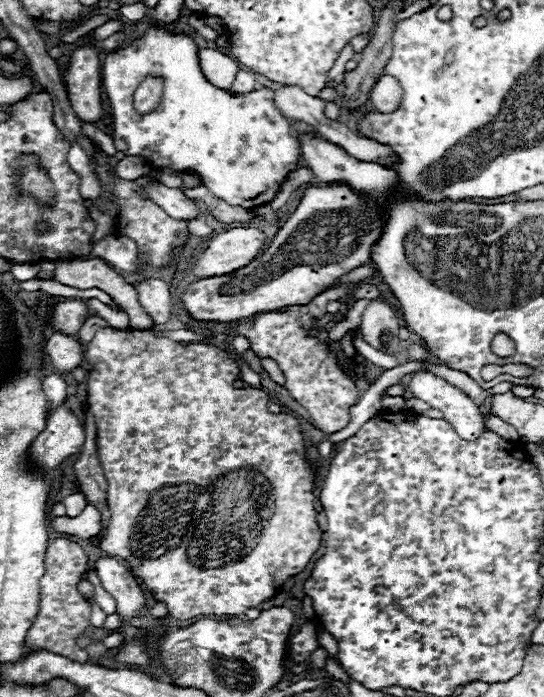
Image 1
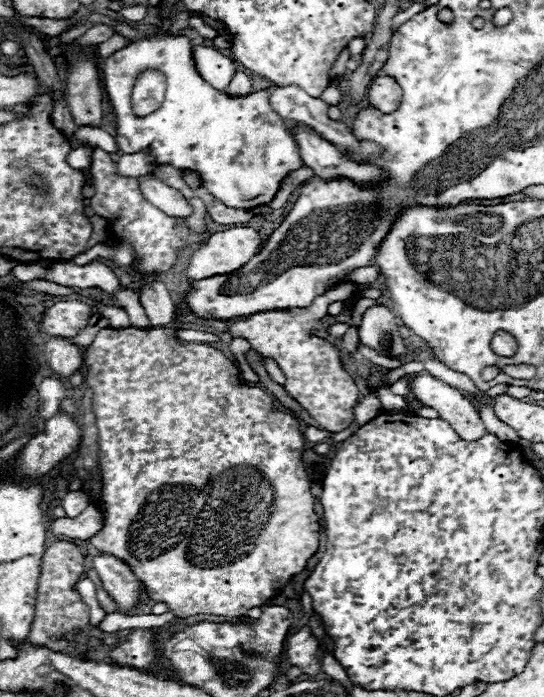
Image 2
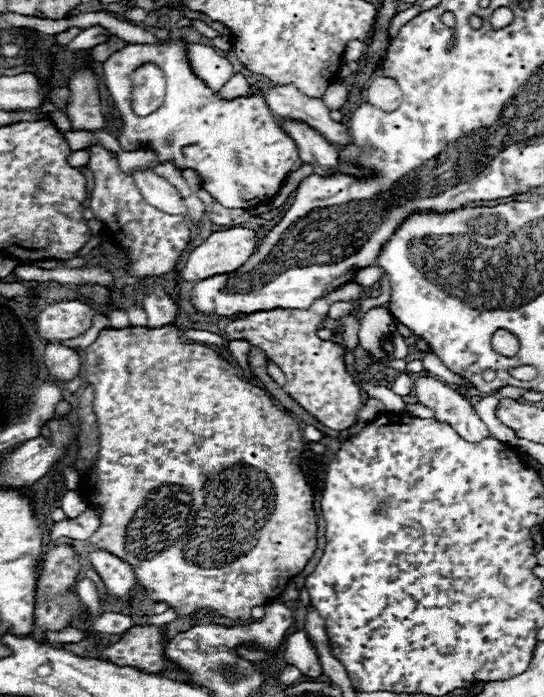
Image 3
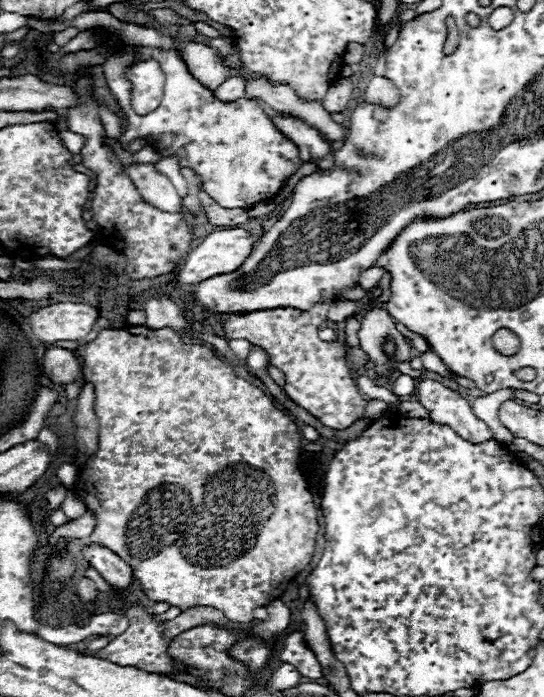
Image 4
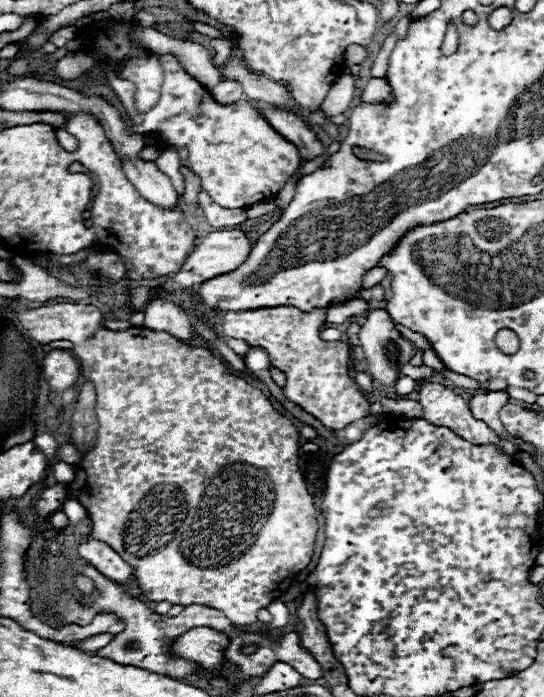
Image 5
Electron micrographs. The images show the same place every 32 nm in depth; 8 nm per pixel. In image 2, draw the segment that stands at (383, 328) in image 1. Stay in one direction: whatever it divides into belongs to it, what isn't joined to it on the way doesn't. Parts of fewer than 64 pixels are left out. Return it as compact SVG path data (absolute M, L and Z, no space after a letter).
M374 304L362 314L360 322L360 340L388 356L400 356L406 352L406 346L398 334L400 322L392 310L384 304Z

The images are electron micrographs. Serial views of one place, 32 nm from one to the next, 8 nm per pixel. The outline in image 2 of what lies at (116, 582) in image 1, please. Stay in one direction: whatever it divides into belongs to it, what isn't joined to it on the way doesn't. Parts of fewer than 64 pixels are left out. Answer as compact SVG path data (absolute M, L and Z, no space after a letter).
M108 554L96 556L92 564L102 580L104 590L114 598L122 612L130 612L140 604L140 582L128 564Z

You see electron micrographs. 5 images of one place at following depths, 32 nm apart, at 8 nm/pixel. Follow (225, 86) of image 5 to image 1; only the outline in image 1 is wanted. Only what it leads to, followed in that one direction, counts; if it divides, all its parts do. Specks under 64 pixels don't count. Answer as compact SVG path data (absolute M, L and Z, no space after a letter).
M240 70L234 84L230 86L230 92L252 92L256 88L256 74L248 70Z

